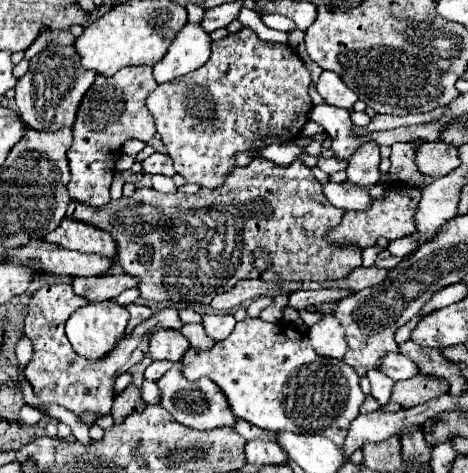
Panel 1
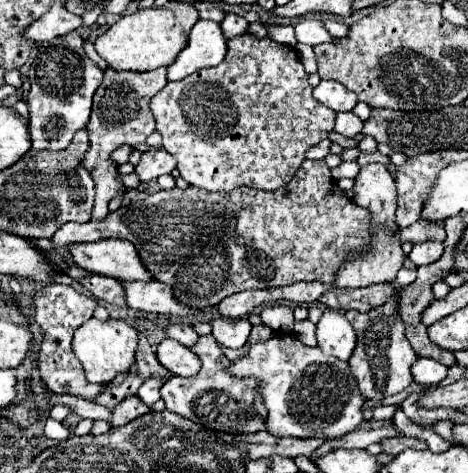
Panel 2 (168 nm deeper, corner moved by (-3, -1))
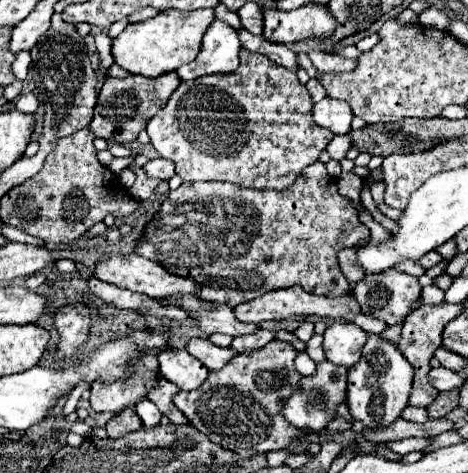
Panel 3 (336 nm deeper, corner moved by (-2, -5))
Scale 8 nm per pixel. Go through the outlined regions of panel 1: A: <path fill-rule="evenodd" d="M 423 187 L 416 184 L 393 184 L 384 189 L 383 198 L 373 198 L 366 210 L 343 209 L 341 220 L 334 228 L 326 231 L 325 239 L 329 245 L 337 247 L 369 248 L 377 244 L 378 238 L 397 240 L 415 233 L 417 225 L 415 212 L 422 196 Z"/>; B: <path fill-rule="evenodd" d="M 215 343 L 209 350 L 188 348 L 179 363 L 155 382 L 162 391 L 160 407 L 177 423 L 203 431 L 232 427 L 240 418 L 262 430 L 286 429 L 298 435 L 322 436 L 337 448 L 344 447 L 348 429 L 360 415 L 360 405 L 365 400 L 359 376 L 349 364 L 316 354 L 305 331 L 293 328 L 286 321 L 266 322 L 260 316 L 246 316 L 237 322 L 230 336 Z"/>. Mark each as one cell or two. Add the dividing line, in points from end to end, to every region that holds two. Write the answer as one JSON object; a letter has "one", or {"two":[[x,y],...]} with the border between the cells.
{"A":"one","B":{"two":[[179,364],[180,371],[190,381],[203,376],[208,377],[223,394],[236,419]]}}

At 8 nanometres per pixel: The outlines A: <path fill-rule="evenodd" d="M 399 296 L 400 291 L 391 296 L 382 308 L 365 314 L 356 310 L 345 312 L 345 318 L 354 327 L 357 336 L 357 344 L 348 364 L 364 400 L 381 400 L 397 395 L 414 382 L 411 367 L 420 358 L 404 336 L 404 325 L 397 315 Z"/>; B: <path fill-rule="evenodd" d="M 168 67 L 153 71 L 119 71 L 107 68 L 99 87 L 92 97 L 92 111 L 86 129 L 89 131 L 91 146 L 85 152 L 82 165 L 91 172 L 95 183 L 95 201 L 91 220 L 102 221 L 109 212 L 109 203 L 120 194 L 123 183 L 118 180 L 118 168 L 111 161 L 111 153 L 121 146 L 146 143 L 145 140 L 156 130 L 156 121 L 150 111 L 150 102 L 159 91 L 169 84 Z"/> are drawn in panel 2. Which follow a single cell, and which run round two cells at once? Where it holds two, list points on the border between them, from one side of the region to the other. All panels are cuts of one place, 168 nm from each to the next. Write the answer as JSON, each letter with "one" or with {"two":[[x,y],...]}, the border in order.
{"A":"one","B":"one"}

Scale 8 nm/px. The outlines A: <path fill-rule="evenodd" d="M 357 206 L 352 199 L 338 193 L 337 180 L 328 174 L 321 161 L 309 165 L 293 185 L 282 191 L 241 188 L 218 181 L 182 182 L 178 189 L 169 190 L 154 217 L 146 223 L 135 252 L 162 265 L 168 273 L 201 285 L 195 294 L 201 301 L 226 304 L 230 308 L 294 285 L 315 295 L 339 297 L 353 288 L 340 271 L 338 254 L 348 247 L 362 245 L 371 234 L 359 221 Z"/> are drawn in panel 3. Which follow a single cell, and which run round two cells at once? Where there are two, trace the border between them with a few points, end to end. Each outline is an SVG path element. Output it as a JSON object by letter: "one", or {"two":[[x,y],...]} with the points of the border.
{"A":"one"}

